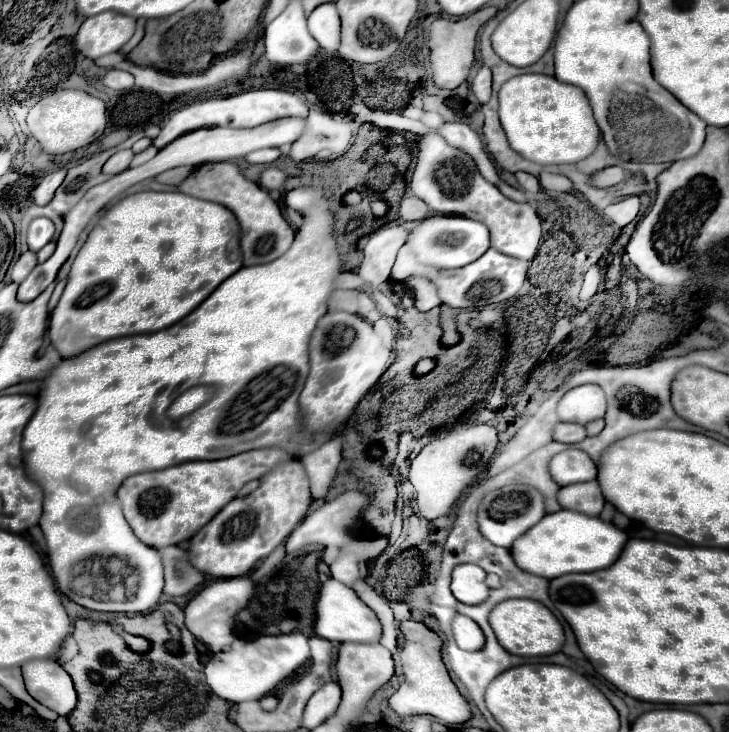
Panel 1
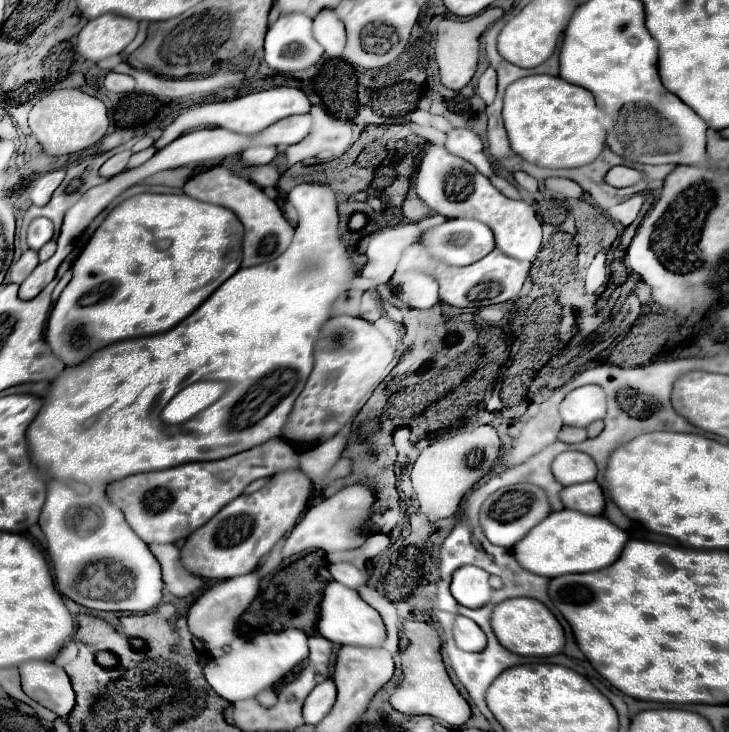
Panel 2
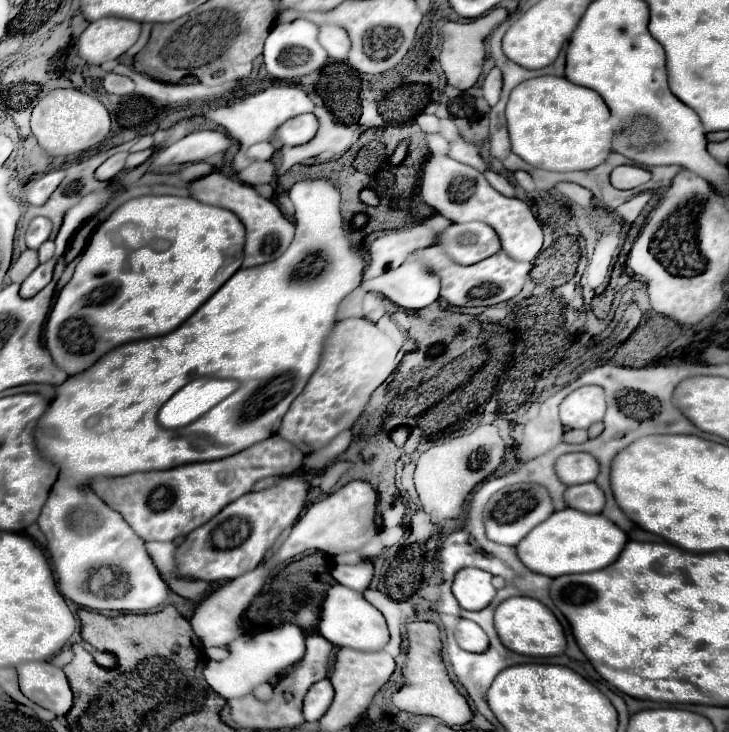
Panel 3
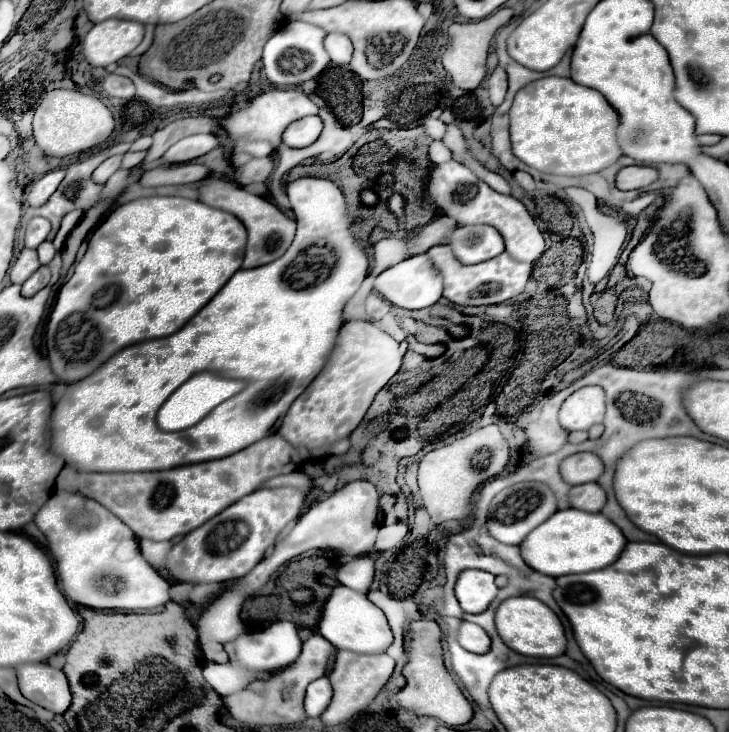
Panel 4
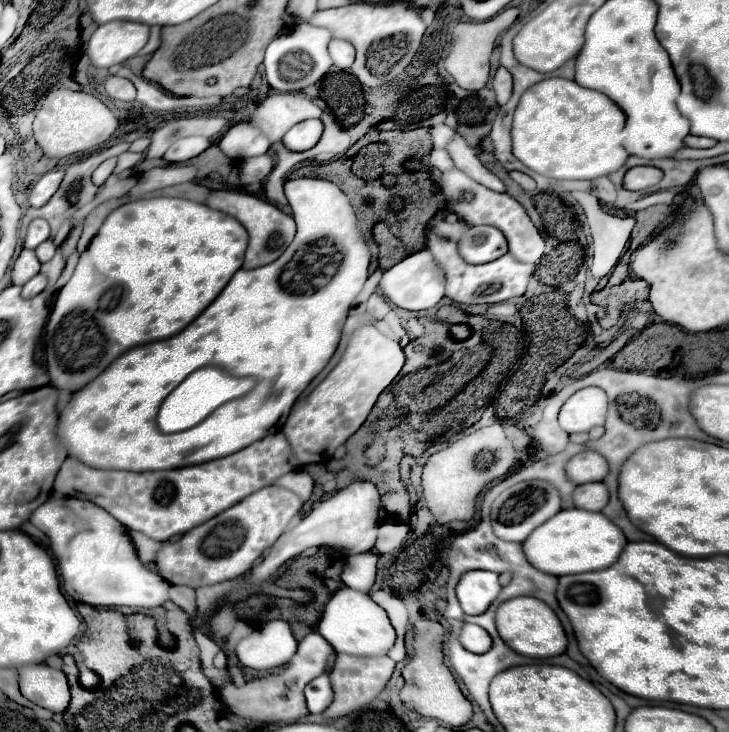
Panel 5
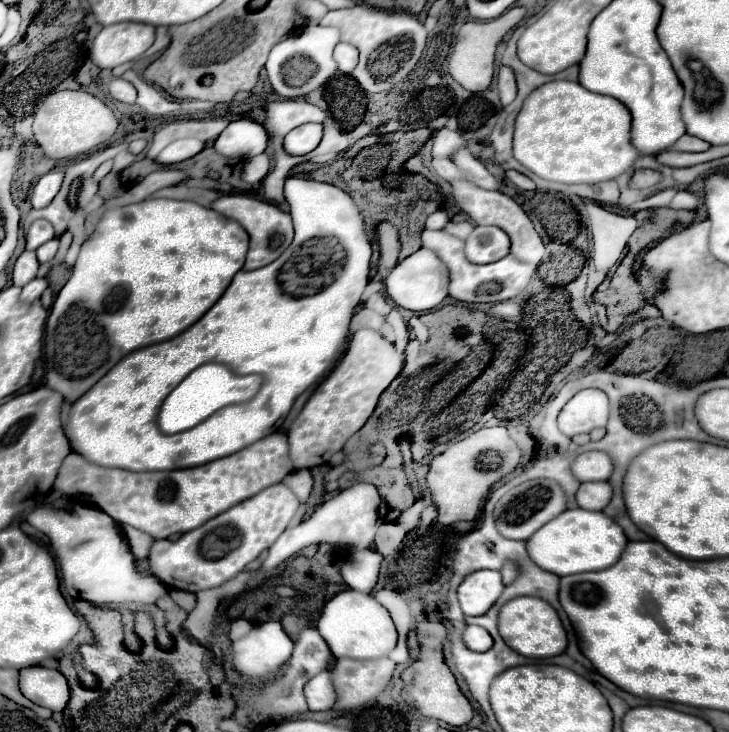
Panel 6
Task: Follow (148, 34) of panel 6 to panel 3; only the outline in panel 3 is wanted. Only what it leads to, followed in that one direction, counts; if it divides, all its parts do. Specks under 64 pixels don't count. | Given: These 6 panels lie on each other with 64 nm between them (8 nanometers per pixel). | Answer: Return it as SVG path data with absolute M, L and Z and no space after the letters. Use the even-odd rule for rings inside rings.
M106 16L104 20L96 20L92 22L82 34L80 34L80 56L88 62L88 64L102 64L106 60L114 60L118 56L122 56L140 36L140 24L134 20L126 20L126 18L114 18L114 16Z

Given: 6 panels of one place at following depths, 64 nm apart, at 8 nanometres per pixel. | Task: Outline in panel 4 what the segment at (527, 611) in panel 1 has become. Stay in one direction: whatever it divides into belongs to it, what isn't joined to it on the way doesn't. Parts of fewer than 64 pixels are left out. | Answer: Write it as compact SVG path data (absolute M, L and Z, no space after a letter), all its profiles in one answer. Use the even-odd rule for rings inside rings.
M516 596L504 600L496 610L496 630L504 644L518 654L532 658L554 658L566 650L566 636L558 616L540 600L532 596Z

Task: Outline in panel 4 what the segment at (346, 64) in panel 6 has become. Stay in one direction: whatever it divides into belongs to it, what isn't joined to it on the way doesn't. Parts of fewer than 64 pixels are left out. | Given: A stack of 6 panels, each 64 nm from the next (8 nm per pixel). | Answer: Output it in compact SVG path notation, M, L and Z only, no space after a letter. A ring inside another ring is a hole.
M340 32L326 34L324 48L330 52L330 58L336 66L344 66L352 58L352 42L348 40L346 34L340 34Z

